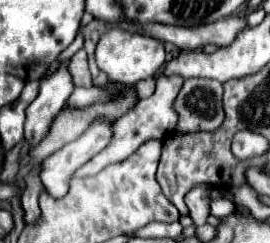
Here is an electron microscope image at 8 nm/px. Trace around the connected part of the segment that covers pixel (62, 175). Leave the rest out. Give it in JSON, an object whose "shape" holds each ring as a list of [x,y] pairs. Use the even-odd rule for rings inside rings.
{"shape":[[[98,120],[86,130],[84,136],[66,144],[64,148],[60,148],[58,152],[54,152],[44,160],[42,184],[52,198],[66,196],[72,172],[110,144],[114,134],[112,126],[114,126],[114,120],[112,122]]]}

